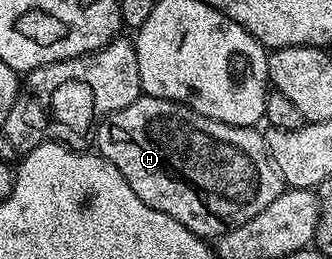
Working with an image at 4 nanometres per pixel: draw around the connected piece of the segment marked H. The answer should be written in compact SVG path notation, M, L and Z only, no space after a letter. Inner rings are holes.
M144 95L137 97L135 103L108 114L104 120L95 129L96 152L117 170L117 176L125 180L131 191L147 203L147 207L163 211L163 215L171 215L171 219L183 223L183 227L196 237L216 239L228 229L247 223L247 219L255 219L255 215L259 215L263 207L275 203L277 196L286 188L285 180L269 160L264 136L256 133L256 128L219 123L178 101Z

